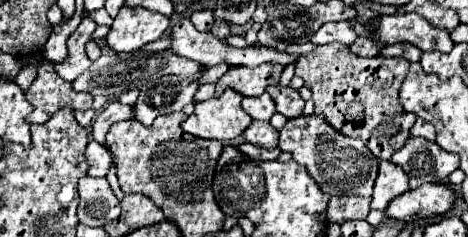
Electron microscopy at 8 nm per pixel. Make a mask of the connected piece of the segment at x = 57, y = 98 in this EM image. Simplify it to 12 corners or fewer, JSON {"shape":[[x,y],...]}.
{"shape":[[42,62],[26,92],[28,124],[58,110],[88,110],[92,96],[74,92],[52,62]]}

